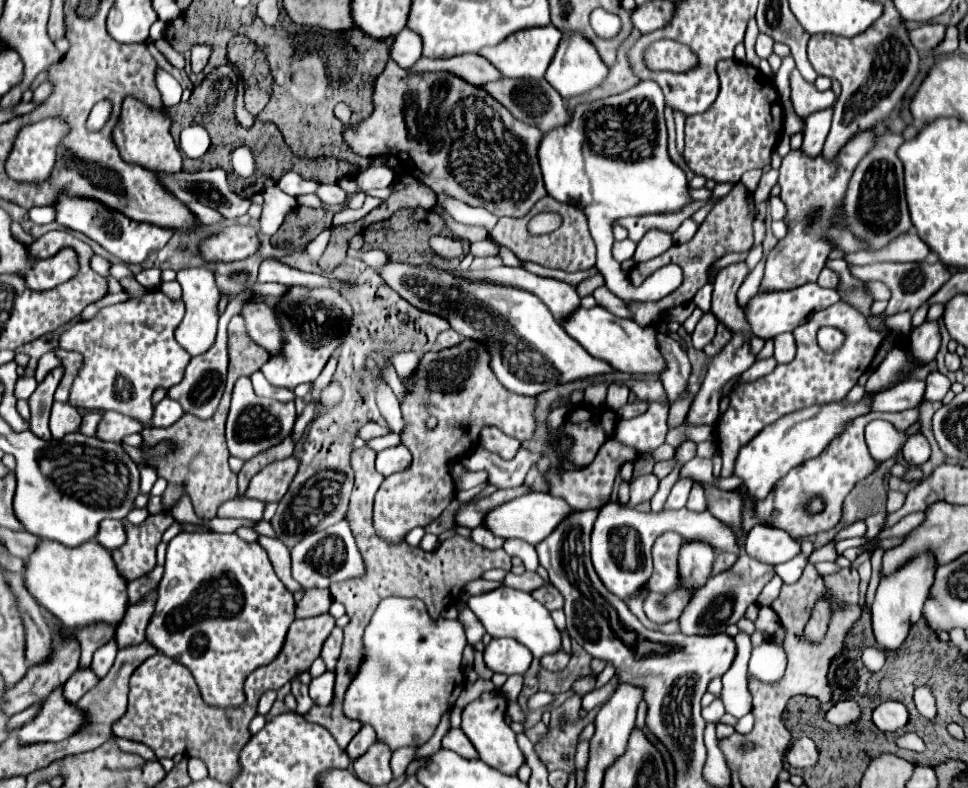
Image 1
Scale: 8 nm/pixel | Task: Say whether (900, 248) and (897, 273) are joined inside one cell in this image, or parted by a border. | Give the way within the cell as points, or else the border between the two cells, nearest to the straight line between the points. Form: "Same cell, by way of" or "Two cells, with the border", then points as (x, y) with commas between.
Two cells, with the border (849, 265), (865, 266), (868, 264), (887, 261), (895, 263), (910, 263), (924, 261)

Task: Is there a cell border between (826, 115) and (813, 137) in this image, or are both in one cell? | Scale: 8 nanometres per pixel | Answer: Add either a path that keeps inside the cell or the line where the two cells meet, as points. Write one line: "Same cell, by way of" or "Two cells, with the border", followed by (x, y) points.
Same cell, by way of (814, 125)

